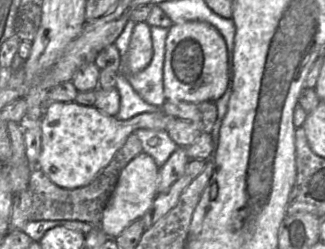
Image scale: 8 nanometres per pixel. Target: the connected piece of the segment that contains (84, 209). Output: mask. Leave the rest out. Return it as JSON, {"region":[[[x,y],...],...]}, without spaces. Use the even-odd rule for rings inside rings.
{"region":[[[132,133],[124,146],[117,151],[109,165],[90,184],[75,189],[65,189],[57,186],[42,170],[38,167],[33,167],[28,185],[28,191],[32,198],[28,221],[74,220],[99,226],[103,212],[116,187],[121,171],[142,152],[143,147],[141,141]]]}

